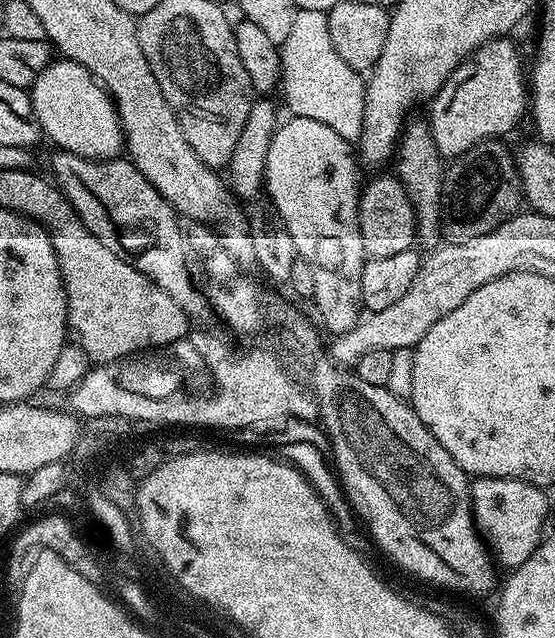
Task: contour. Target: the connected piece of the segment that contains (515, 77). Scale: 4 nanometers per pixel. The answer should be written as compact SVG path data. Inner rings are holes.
M501 37L499 39L491 39L489 43L484 43L476 52L469 55L464 62L458 65L458 69L454 69L454 73L444 82L440 87L440 92L431 100L432 119L430 118L430 126L432 128L432 136L434 137L434 145L438 145L438 153L445 157L459 157L465 155L466 152L479 143L483 143L486 139L495 139L497 137L504 137L507 131L512 131L520 123L520 118L525 118L526 112L530 107L530 91L526 86L526 67L520 64L520 51L511 43L511 38Z

